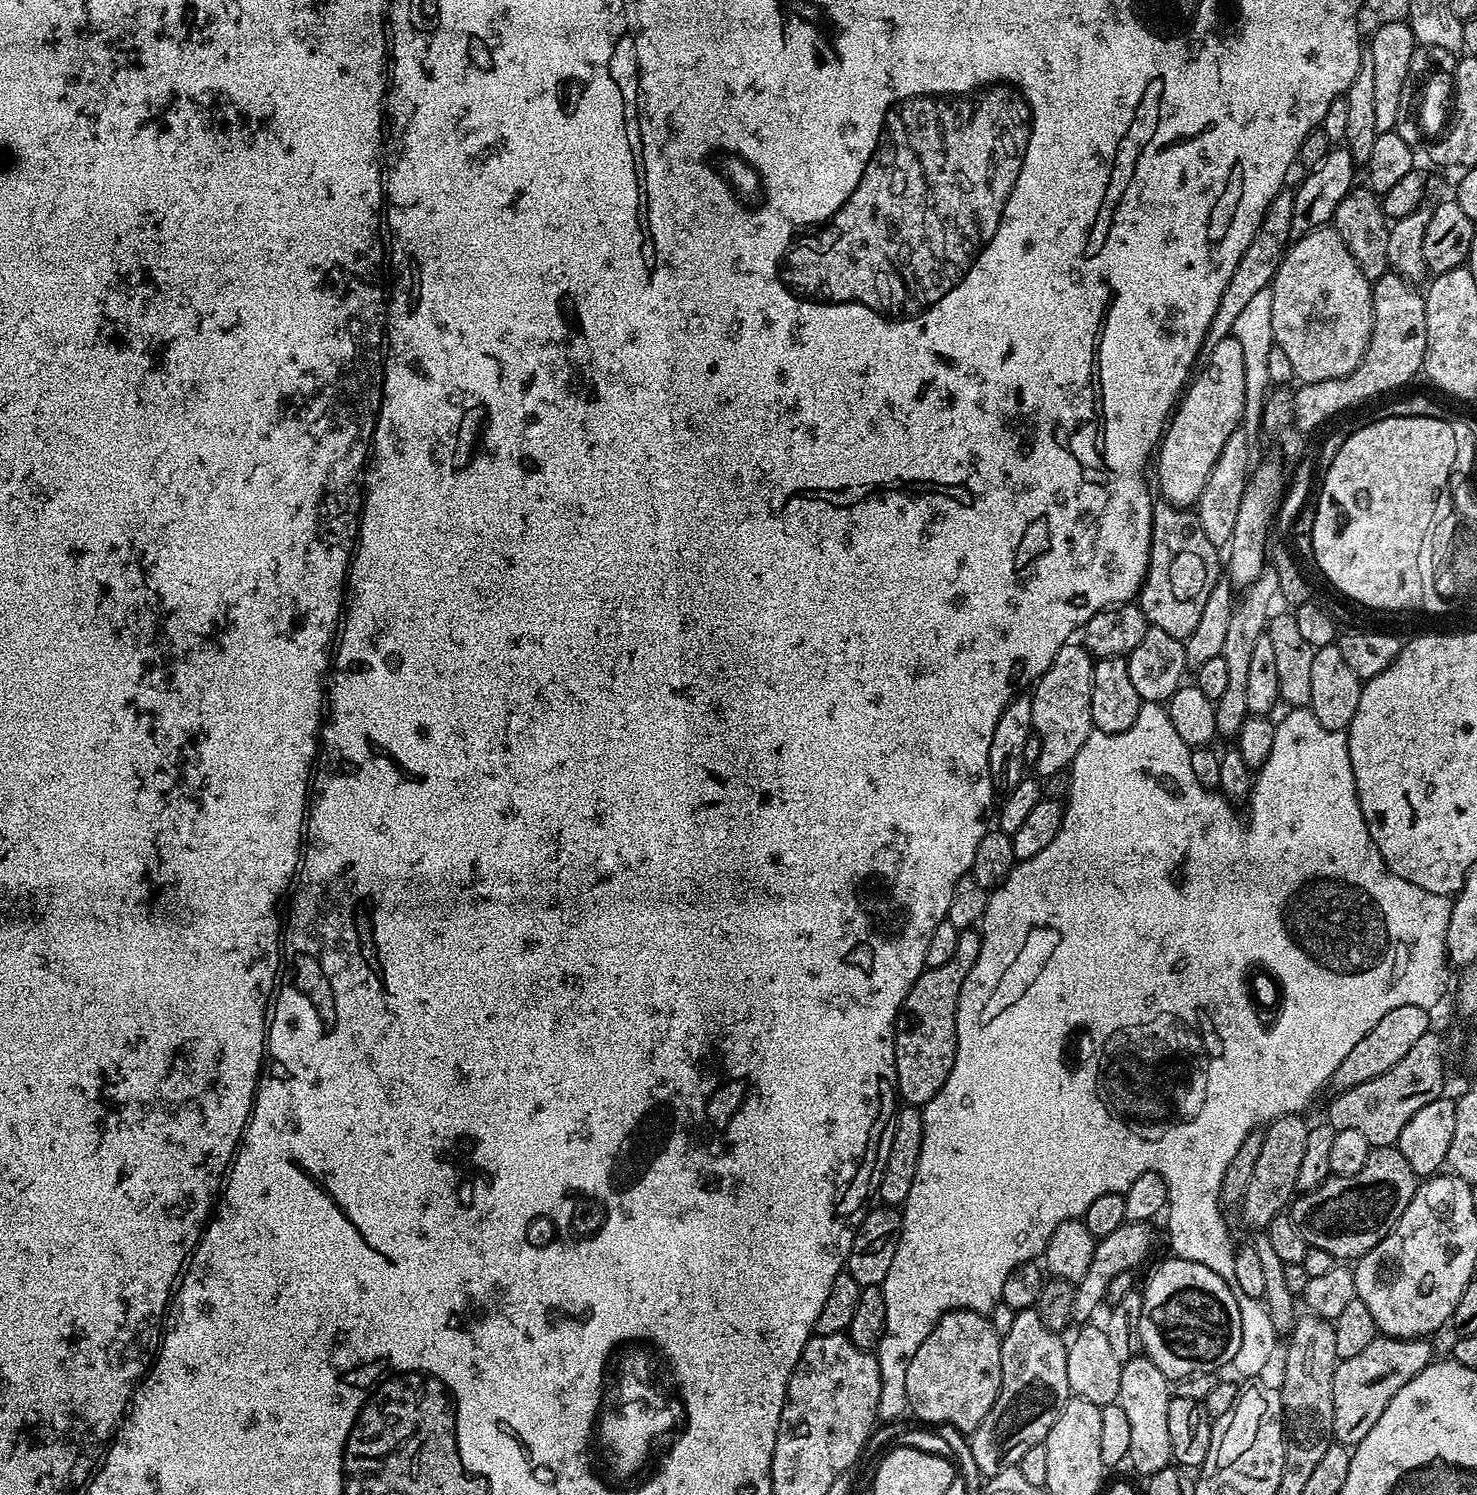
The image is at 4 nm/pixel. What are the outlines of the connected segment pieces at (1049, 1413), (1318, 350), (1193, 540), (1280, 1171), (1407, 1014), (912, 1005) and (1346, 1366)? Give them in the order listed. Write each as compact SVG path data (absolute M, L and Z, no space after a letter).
M1035 1307L1019 1309L1015 1315L1013 1326L1010 1327L1010 1332L1003 1336L1000 1341L1000 1353L1002 1354L1002 1386L998 1390L998 1398L994 1402L990 1414L986 1414L986 1418L982 1418L982 1422L970 1436L970 1440L972 1440L972 1460L976 1463L977 1470L984 1475L984 1478L991 1478L1002 1474L1002 1470L1010 1470L1011 1468L1017 1467L1022 1458L1022 1454L1026 1454L1026 1450L1030 1450L1030 1446L1043 1444L1044 1439L1050 1434L1050 1426L1054 1426L1054 1422L1058 1422L1058 1414L1062 1414L1066 1402L1072 1396L1070 1378L1066 1378L1066 1354L1068 1353L1069 1345L1066 1343L1066 1340L1063 1340L1065 1337L1061 1335L1061 1333L1050 1330L1046 1326L1046 1322L1042 1322L1042 1318L1036 1312Z
M1335 227L1315 228L1313 232L1305 232L1291 241L1270 287L1274 298L1275 345L1282 347L1283 352L1287 353L1288 360L1294 366L1296 380L1300 384L1342 378L1360 365L1368 349L1374 326L1372 285L1373 281L1368 280L1366 274L1362 274L1362 270L1358 270L1354 254L1350 254L1346 242L1342 242L1340 233Z
M1160 502L1152 509L1152 545L1148 573L1138 593L1140 609L1149 625L1166 630L1179 640L1187 640L1198 626L1210 590L1222 578L1222 556L1202 531L1195 511Z
M1300 1114L1280 1116L1263 1129L1262 1150L1254 1162L1254 1174L1250 1174L1250 1186L1246 1186L1242 1201L1244 1220L1252 1230L1267 1229L1269 1222L1275 1216L1281 1215L1293 1199L1298 1169L1306 1150L1306 1138L1310 1131L1310 1125L1303 1120L1304 1118Z
M1398 1006L1398 1010L1390 1010L1390 1014L1386 1014L1386 1018L1382 1018L1382 1022L1378 1022L1378 1026L1374 1026L1374 1030L1370 1030L1370 1034L1366 1034L1366 1038L1362 1038L1362 1042L1358 1042L1350 1054L1346 1054L1342 1066L1338 1066L1332 1075L1331 1087L1336 1090L1353 1088L1362 1082L1370 1082L1370 1078L1378 1078L1378 1074L1386 1074L1390 1066L1406 1058L1410 1046L1414 1046L1422 1034L1430 1031L1428 1016L1429 1009L1418 1006Z
M961 931L954 958L942 966L925 968L910 986L896 1017L896 1091L908 1106L928 1104L942 1090L956 1057L956 1007L966 974L980 953L980 932Z
M1377 1335L1370 1346L1354 1358L1337 1363L1334 1370L1334 1430L1333 1437L1345 1446L1355 1446L1370 1434L1370 1429L1382 1418L1382 1410L1390 1406L1390 1398L1432 1363L1434 1353L1424 1338L1395 1340L1393 1336Z

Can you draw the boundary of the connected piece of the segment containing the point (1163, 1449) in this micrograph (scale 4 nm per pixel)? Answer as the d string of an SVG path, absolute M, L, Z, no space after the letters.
M1138 1355L1120 1366L1120 1381L1115 1399L1122 1406L1122 1410L1126 1410L1126 1418L1130 1422L1128 1460L1141 1472L1141 1477L1153 1476L1158 1470L1173 1463L1170 1426L1166 1426L1166 1414L1170 1410L1172 1398L1168 1377L1147 1356Z

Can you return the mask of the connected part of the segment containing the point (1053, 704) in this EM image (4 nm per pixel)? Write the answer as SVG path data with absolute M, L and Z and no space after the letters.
M1066 643L1031 689L1032 727L1038 740L1040 736L1040 753L1034 761L1037 777L1047 778L1065 771L1094 731L1090 714L1093 663L1094 657L1083 643Z

